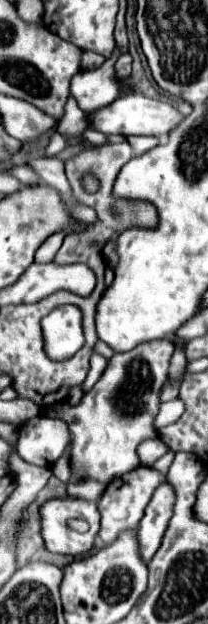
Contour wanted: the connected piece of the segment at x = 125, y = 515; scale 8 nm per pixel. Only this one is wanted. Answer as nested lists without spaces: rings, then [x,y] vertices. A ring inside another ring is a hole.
[[[141,465],[137,469],[133,469],[131,473],[125,473],[117,479],[113,479],[103,497],[99,499],[99,513],[101,513],[101,529],[99,529],[99,537],[109,543],[113,541],[113,537],[117,537],[117,533],[121,529],[133,529],[139,525],[143,513],[145,513],[145,507],[149,503],[149,499],[153,497],[157,485],[161,485],[161,481],[165,481],[165,475],[159,473],[157,469],[153,467],[147,467],[147,465]]]

